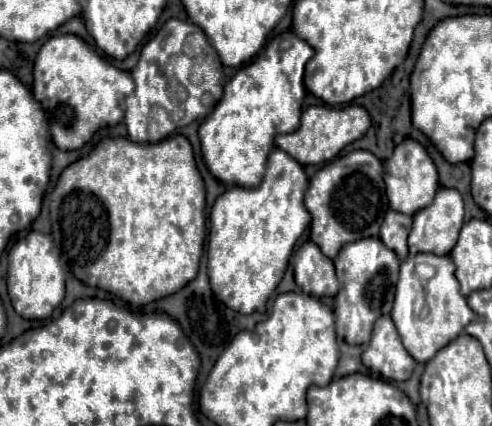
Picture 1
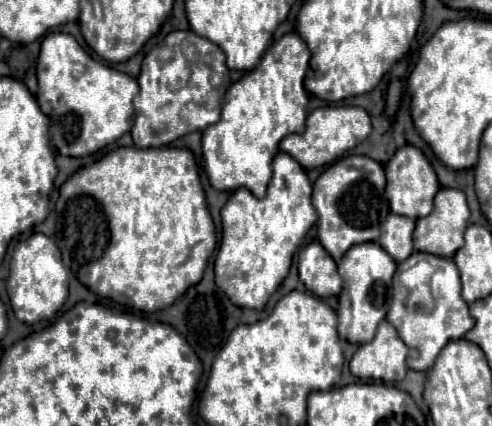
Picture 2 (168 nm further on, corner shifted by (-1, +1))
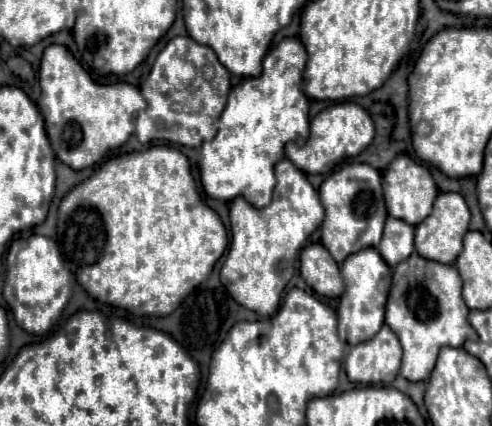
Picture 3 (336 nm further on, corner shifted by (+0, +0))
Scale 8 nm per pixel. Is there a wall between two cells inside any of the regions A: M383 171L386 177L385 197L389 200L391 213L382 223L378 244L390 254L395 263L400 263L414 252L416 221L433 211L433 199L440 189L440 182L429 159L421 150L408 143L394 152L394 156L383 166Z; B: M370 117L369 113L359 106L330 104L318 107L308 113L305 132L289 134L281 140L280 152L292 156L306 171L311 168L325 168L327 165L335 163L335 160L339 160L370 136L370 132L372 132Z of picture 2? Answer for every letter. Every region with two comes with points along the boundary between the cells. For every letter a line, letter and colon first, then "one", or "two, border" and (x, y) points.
A: two, border (391, 213), (399, 213), (416, 220)
B: one

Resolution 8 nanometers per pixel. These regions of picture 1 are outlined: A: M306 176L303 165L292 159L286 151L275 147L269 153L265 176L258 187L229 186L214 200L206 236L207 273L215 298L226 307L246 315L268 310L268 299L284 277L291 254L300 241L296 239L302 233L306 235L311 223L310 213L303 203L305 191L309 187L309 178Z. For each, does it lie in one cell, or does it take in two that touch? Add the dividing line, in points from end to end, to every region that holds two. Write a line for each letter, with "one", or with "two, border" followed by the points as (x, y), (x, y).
A: one

